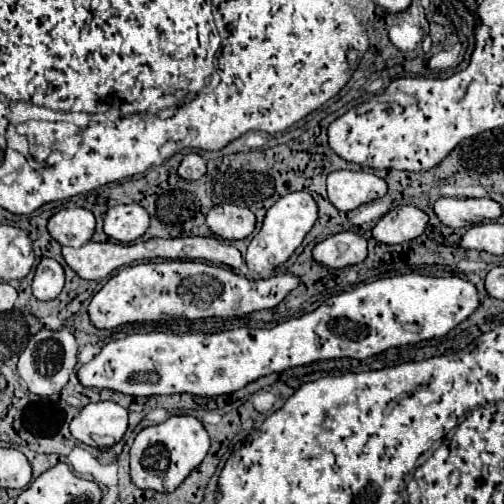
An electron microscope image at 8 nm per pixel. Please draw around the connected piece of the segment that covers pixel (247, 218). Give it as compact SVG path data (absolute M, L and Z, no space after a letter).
M218 204L208 212L208 226L214 234L226 240L242 240L250 236L256 228L256 216L250 208L240 208L234 204Z

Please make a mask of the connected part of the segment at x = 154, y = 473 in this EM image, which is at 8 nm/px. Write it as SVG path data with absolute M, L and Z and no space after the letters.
M172 416L162 424L144 428L130 448L130 476L140 490L174 492L210 450L210 438L194 416Z

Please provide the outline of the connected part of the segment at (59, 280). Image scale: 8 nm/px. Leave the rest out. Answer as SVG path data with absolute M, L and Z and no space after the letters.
M42 258L36 266L32 290L38 300L54 300L64 288L64 268L54 258Z

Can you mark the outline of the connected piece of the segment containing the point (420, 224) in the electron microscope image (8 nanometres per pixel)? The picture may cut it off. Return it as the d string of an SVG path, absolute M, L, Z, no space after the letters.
M402 204L390 210L372 228L372 236L384 244L402 244L418 238L428 226L428 214L412 204Z

